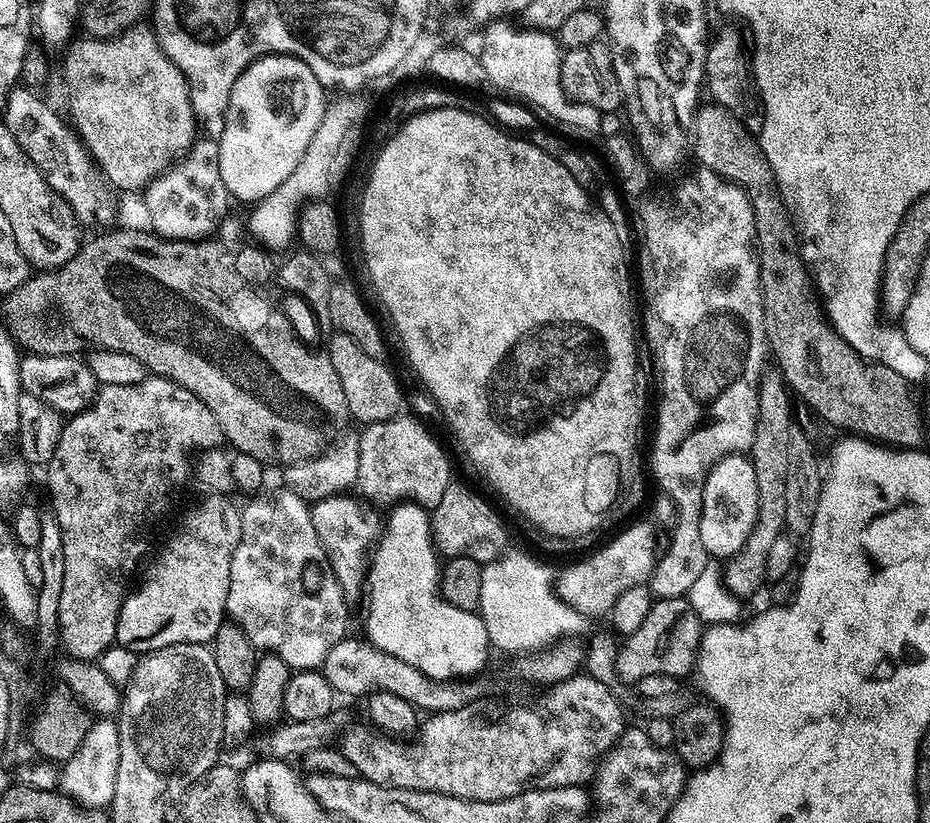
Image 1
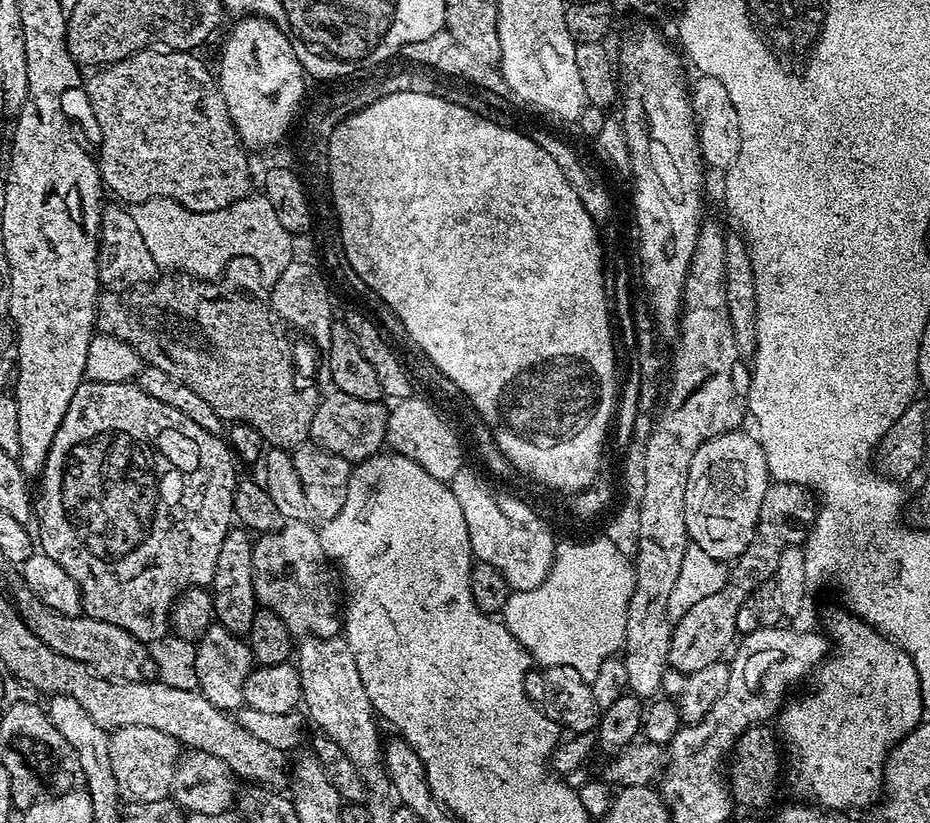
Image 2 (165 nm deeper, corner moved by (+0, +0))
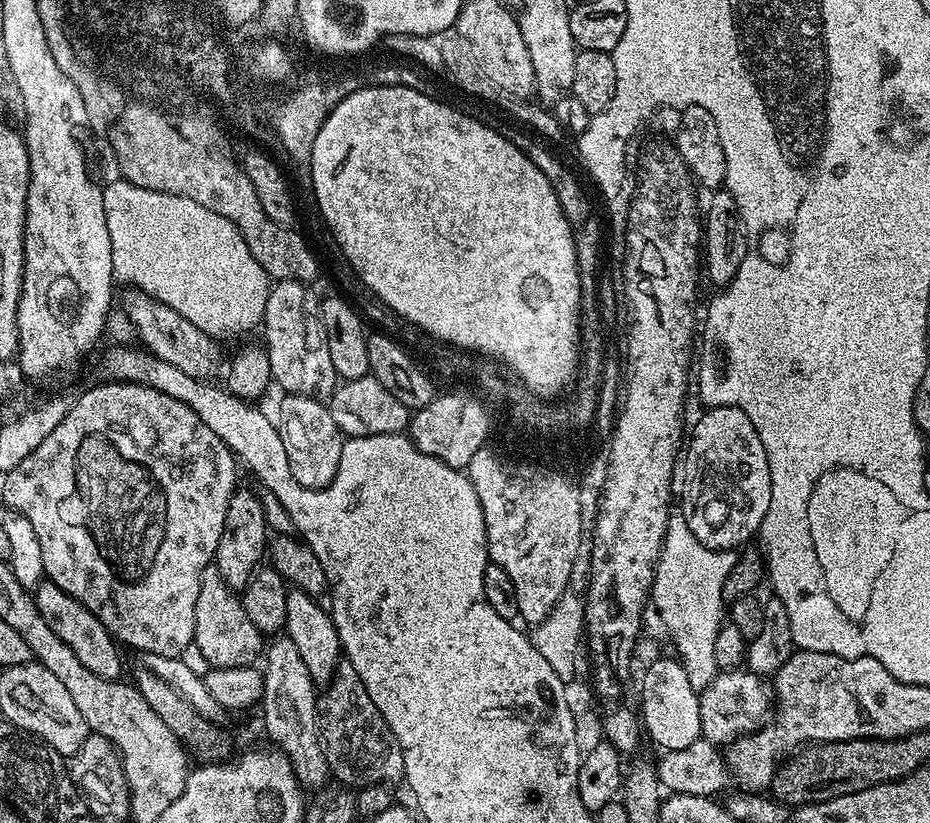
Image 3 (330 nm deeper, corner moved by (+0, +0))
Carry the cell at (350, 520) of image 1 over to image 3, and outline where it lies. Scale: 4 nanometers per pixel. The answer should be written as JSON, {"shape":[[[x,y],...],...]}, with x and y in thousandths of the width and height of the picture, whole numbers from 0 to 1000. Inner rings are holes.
{"shape":[[[310,479],[301,491],[299,519],[308,557],[312,557],[312,576],[330,593],[349,593],[363,576],[363,561],[368,557],[371,531],[359,513],[352,490],[339,481]]]}

